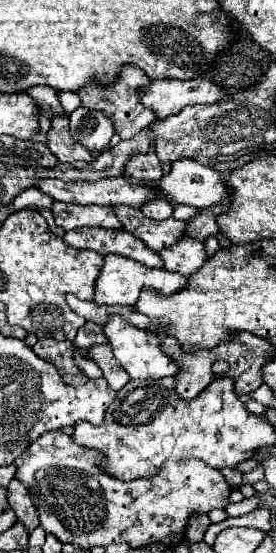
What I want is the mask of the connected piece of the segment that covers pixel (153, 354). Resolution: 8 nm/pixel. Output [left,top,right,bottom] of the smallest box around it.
[104,316,178,380]

